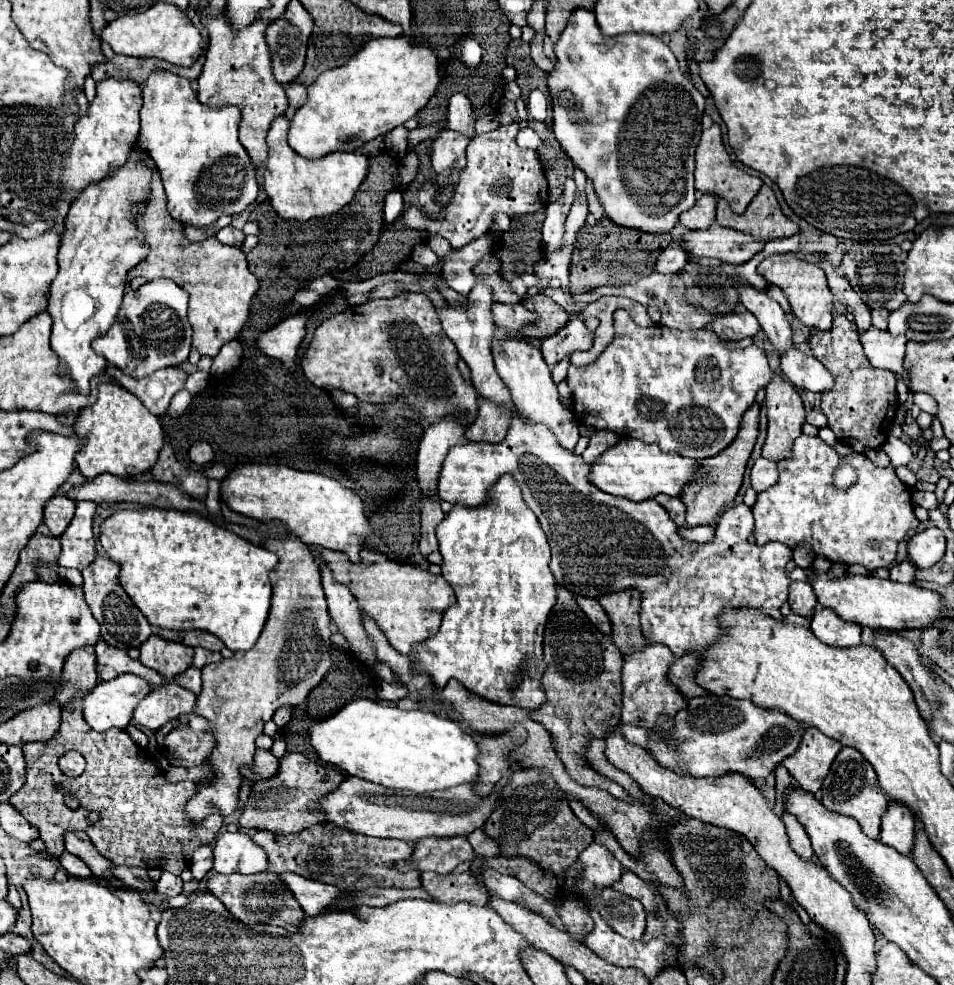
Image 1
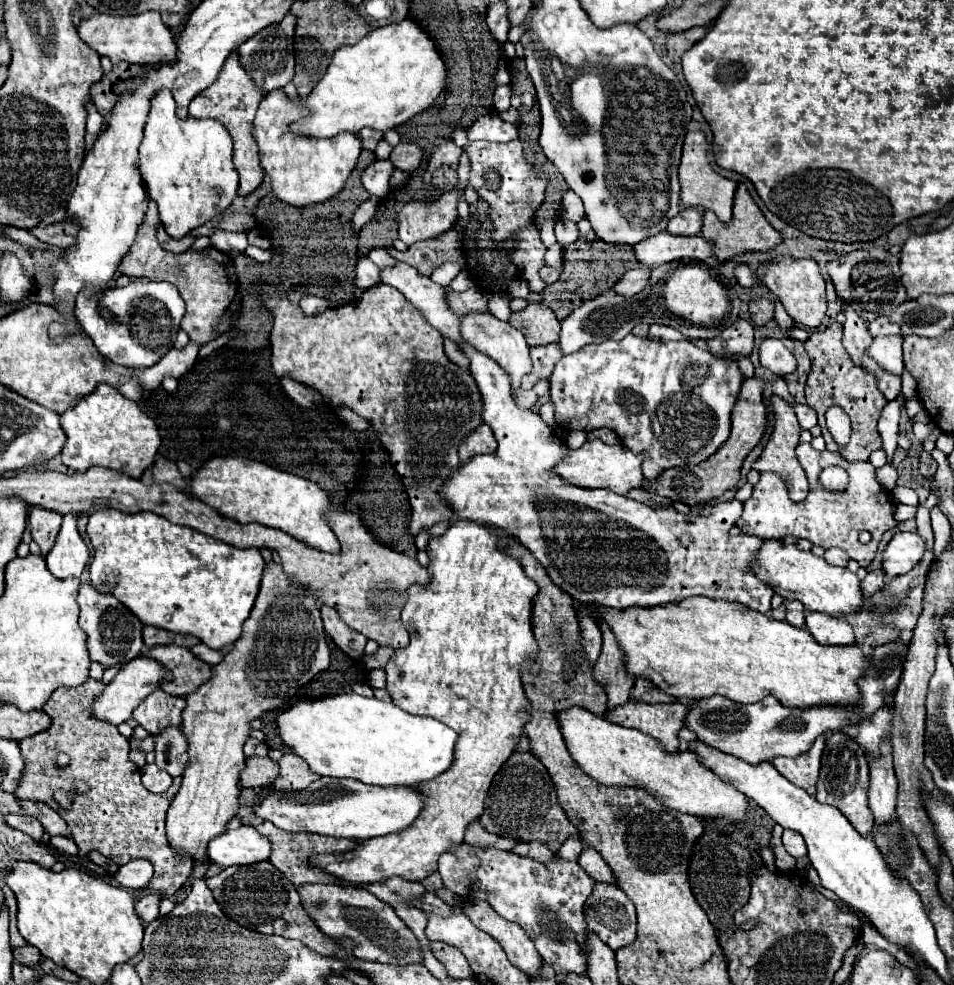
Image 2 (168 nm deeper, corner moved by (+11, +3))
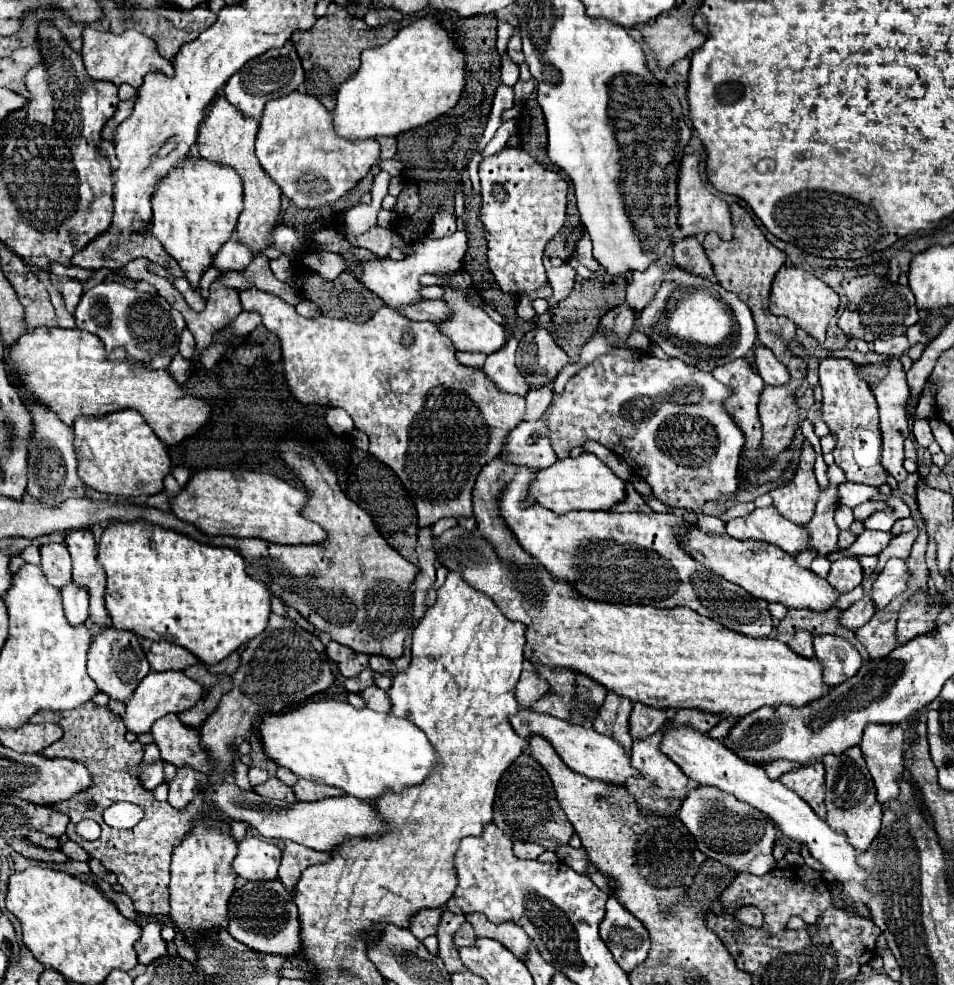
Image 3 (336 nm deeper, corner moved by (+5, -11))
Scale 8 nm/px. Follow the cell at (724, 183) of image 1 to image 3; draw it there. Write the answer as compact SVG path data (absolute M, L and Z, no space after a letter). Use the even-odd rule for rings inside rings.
M685 155L681 161L681 175L679 175L679 229L681 235L691 235L691 237L701 237L707 235L709 231L715 231L721 239L731 239L733 237L733 223L731 223L731 211L729 203L723 201L721 197L713 195L701 181L699 173L699 155Z

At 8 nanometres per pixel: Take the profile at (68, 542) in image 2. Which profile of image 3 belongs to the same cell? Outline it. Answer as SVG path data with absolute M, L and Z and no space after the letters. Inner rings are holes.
M71 581L71 583L67 583L61 589L61 595L63 595L65 615L71 621L71 625L85 623L85 619L89 615L89 593L87 593L87 587L79 587L75 581Z

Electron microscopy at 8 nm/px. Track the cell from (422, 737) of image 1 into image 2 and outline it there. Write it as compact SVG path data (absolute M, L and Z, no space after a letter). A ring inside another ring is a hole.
M339 693L315 701L299 701L287 711L277 715L277 733L287 747L291 747L301 759L307 761L311 771L329 777L351 777L369 785L417 785L429 781L451 767L453 747L457 733L447 725L431 719L417 717L395 703L385 703L375 697L363 697L357 693Z

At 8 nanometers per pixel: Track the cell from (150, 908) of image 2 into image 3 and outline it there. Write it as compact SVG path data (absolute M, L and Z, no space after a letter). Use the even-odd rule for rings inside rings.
M149 921L143 925L141 939L135 943L135 951L139 957L139 963L147 965L151 959L163 957L167 953L167 943L161 939L161 923L159 921Z

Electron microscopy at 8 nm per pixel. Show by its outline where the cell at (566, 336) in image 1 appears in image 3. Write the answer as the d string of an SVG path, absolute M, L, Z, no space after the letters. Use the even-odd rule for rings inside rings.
M545 383L541 387L531 389L525 399L527 399L527 415L525 415L525 421L539 419L539 415L543 415L543 411L549 407L549 403L553 399L553 387L551 387L551 383Z

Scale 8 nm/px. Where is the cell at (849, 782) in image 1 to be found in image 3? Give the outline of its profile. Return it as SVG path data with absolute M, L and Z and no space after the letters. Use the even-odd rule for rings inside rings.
M851 747L843 755L825 755L823 765L827 781L827 793L825 793L827 823L837 831L847 833L849 843L855 845L857 851L867 851L881 829L881 805L875 799L873 779L869 775L861 749Z

